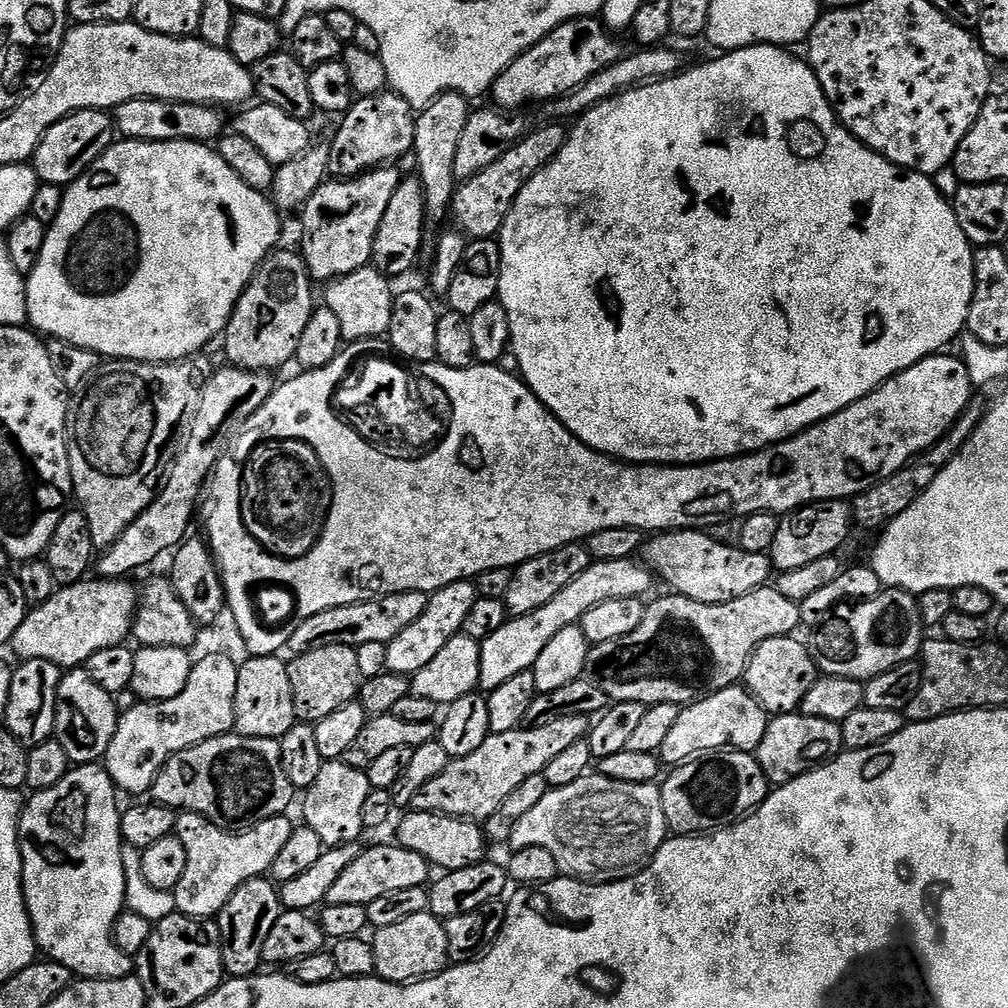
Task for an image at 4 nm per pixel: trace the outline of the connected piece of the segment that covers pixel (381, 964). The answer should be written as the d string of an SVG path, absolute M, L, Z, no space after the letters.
M431 911L402 918L402 922L394 922L394 926L375 929L374 935L376 937L371 937L370 943L374 950L376 975L391 984L428 980L449 967L444 921L439 916L433 916Z

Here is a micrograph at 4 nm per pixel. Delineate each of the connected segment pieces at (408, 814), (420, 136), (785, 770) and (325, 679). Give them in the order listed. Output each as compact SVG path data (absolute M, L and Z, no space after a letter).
M415 810L405 811L401 816L404 817L396 828L397 838L395 837L399 847L414 850L414 854L422 854L422 858L426 858L433 869L453 872L466 870L466 866L485 863L486 837L483 827L477 821L458 816L443 816L440 812Z
M442 92L430 106L417 115L412 152L420 167L418 179L424 188L424 210L429 221L448 220L452 197L456 195L458 181L454 174L454 157L458 154L458 142L466 130L470 115L469 97L460 92Z
M797 710L769 719L766 734L756 747L754 755L762 766L762 774L766 774L769 785L779 786L789 784L803 772L811 772L813 768L835 760L843 751L845 746L840 724L810 718Z
M345 644L322 646L322 650L310 650L310 654L292 656L287 661L287 666L297 721L317 724L322 718L330 718L330 714L342 710L359 697L362 677L358 670L358 654L355 648Z

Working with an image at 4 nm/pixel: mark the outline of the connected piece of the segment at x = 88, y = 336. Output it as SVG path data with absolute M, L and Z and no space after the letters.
M117 139L111 148L92 163L92 167L64 188L64 201L58 218L46 234L46 246L38 260L38 266L27 273L28 324L37 333L52 340L62 340L96 352L101 358L114 360L146 360L150 364L170 364L187 360L205 351L212 339L223 337L228 319L236 309L241 294L256 277L260 265L277 251L280 240L280 216L275 204L265 193L254 190L226 166L215 147L199 140L171 140L170 142L146 142L145 140Z

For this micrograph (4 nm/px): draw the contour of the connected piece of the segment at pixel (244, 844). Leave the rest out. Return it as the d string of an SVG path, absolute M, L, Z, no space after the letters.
M180 812L176 818L175 835L186 846L186 874L182 874L182 882L178 882L174 899L176 912L182 916L192 916L196 920L207 920L219 917L220 911L234 898L234 890L238 886L246 886L246 882L267 877L271 873L278 854L286 847L294 827L291 815L285 814L266 818L266 822L258 822L247 830L229 830L219 828L207 816L199 816L197 812Z

